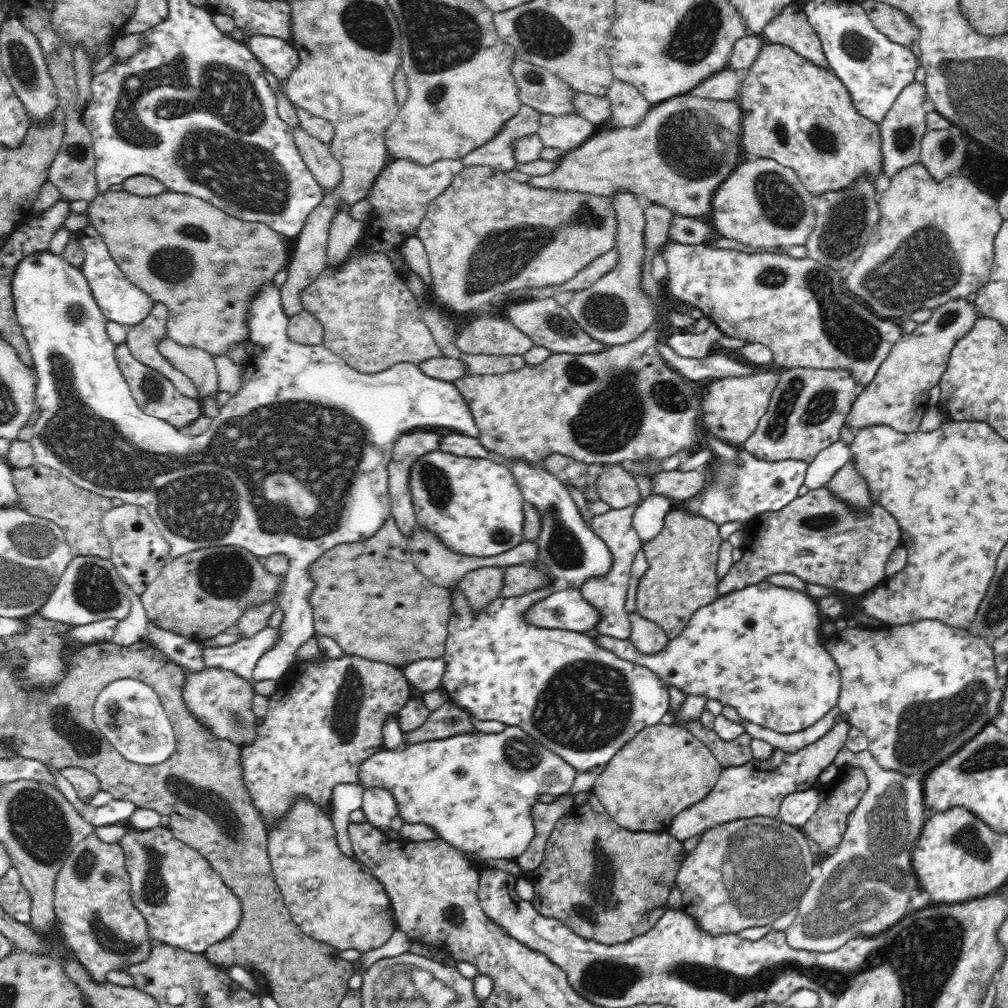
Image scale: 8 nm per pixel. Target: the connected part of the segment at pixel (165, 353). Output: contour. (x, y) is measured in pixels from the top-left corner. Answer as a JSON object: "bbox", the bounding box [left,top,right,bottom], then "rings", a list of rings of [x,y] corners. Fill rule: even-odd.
{"bbox":[156,334,218,398],"rings":[[[164,334],[164,338],[156,346],[156,352],[162,358],[166,358],[170,366],[190,376],[190,380],[200,390],[202,398],[208,394],[218,394],[218,370],[214,358],[206,350],[194,346],[182,346],[174,342],[168,334]]]}

